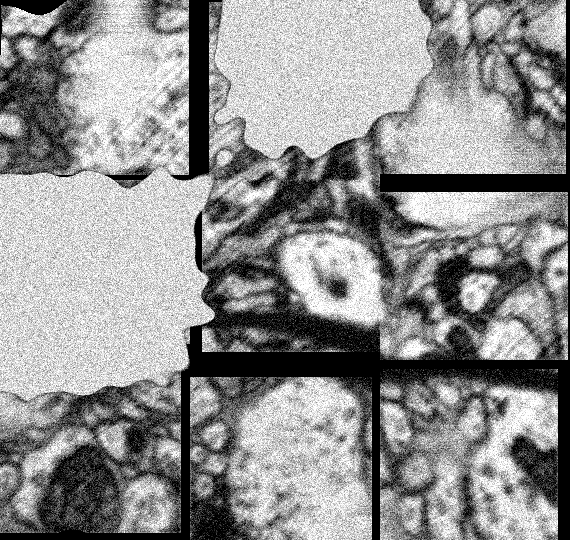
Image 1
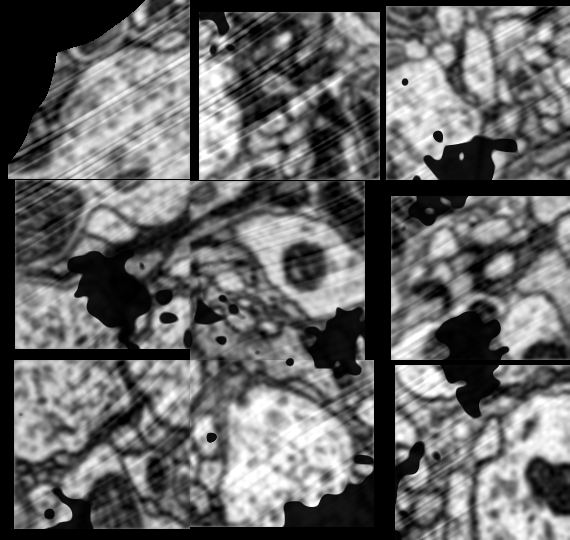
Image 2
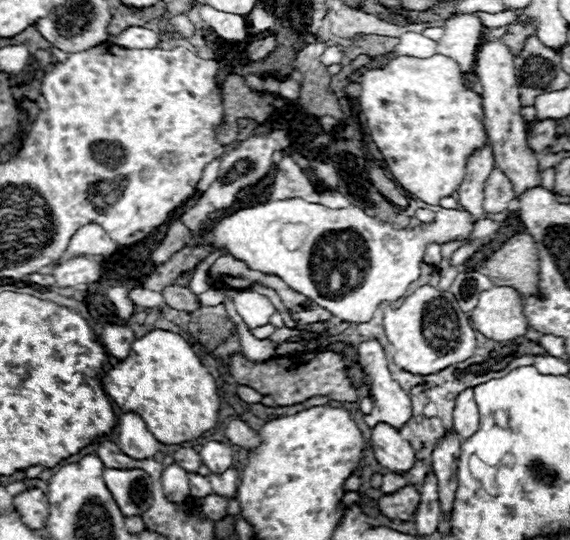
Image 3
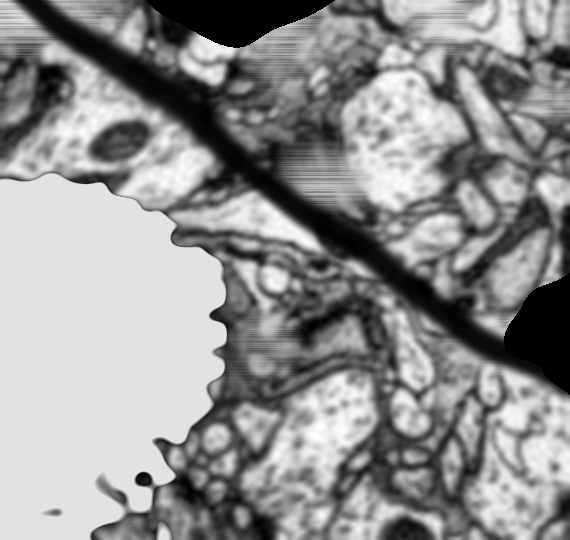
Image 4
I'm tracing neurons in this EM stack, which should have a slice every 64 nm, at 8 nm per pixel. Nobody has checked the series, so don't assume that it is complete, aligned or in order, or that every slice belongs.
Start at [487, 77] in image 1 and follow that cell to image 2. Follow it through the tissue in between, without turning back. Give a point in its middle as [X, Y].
[506, 96]

